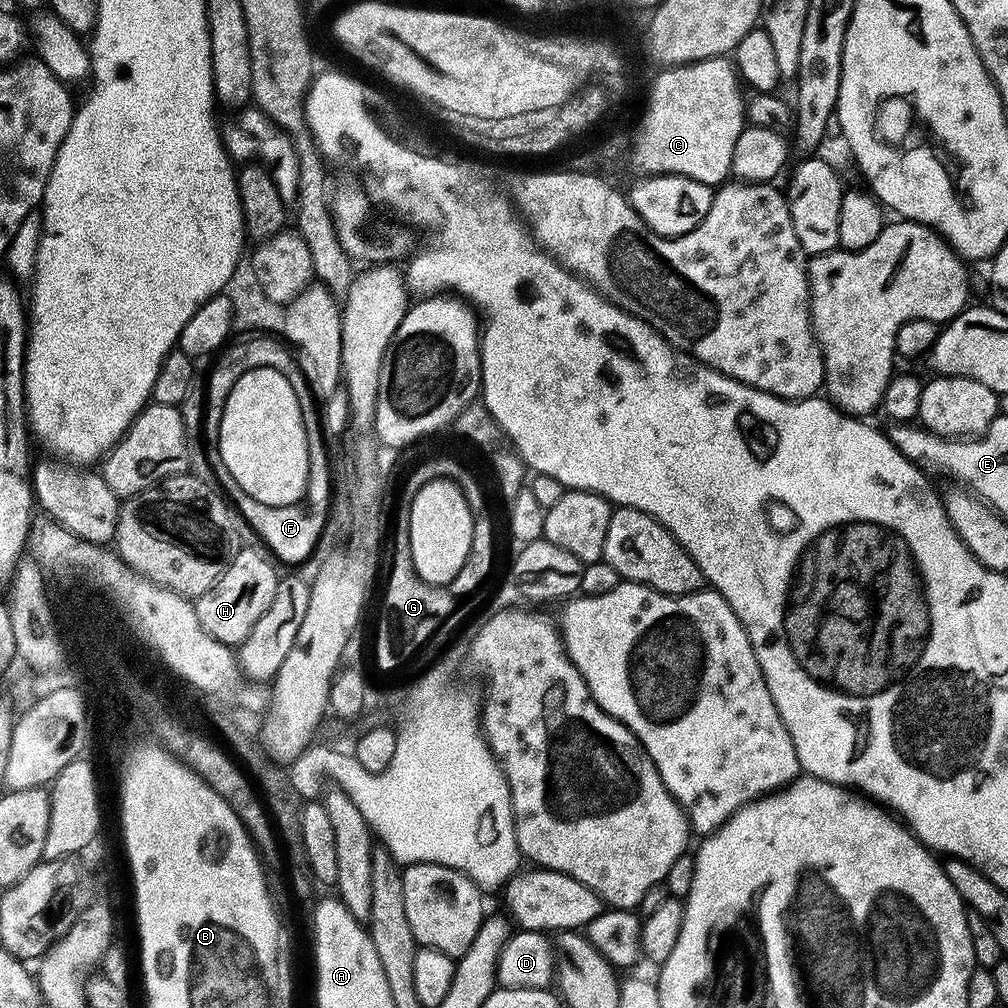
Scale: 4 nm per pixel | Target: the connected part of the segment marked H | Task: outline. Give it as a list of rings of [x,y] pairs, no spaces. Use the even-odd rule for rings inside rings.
[[[248,546],[241,547],[218,582],[214,582],[206,594],[195,597],[196,613],[198,622],[202,622],[202,630],[218,638],[218,642],[239,646],[252,633],[258,618],[270,610],[270,602],[274,602],[278,575],[272,569],[273,561],[263,551],[260,552]]]

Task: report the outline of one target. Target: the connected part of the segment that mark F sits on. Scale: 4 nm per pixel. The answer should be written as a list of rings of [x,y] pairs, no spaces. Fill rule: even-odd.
[[[322,438],[317,439],[317,444],[315,441],[308,450],[308,485],[303,498],[297,504],[271,508],[262,502],[258,502],[258,498],[250,498],[250,494],[246,494],[246,490],[242,490],[242,486],[238,486],[234,474],[230,474],[226,470],[226,462],[222,462],[220,451],[212,452],[212,468],[217,472],[215,483],[222,489],[223,495],[231,501],[235,511],[241,517],[244,515],[248,519],[249,526],[264,539],[265,546],[263,545],[263,547],[277,561],[279,561],[278,559],[285,560],[288,564],[300,564],[312,551],[314,553],[317,551],[320,535],[323,534],[329,516],[328,465],[330,465],[330,459],[327,443]]]

